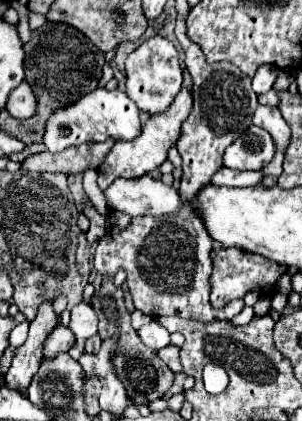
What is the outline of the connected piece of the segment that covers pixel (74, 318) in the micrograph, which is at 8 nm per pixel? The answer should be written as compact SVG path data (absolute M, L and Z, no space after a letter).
M81 301L79 305L75 305L71 309L69 327L75 333L76 343L68 353L73 359L78 360L84 354L85 341L97 333L97 325L99 325L99 317L97 317L97 311L93 309L91 303Z

